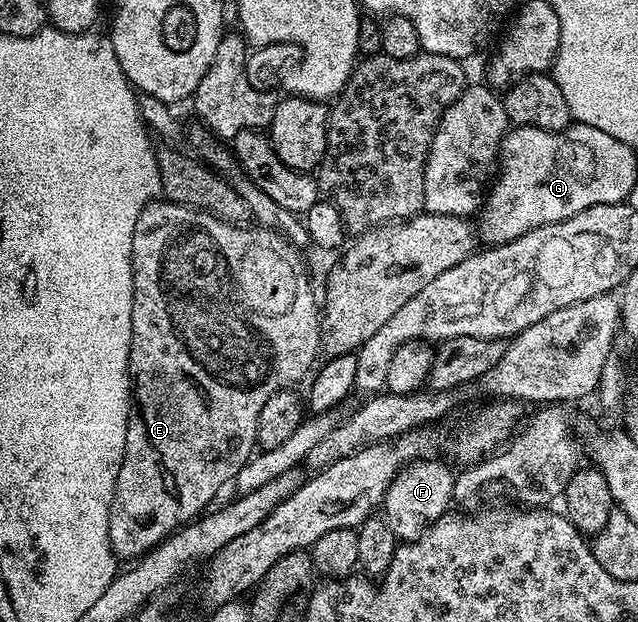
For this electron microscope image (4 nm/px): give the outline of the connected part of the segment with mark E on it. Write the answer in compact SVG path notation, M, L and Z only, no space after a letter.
M152 202L145 210L141 210L141 218L137 218L137 226L133 230L133 330L129 350L133 407L125 430L125 454L121 470L117 474L117 486L109 510L109 542L119 558L138 558L154 548L176 529L194 521L208 507L206 504L226 484L228 487L234 481L236 474L247 465L249 457L256 451L255 435L261 406L269 402L273 393L283 388L291 388L303 375L306 377L316 367L315 355L318 357L321 352L321 304L318 299L315 301L311 280L303 269L303 260L299 257L302 255L295 245L288 243L280 233L269 228L236 226L220 220L208 211L198 211L170 202L159 203Z

